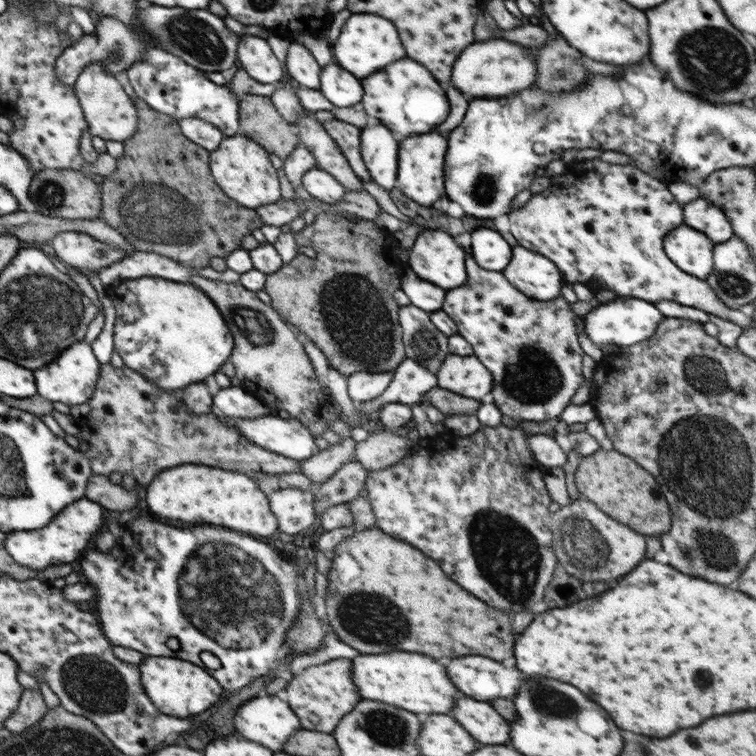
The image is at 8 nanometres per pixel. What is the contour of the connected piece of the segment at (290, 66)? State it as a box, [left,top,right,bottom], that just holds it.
[286,42,322,90]

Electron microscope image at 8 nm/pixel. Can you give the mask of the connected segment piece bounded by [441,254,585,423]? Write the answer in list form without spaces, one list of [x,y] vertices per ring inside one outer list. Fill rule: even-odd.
[[[468,254],[468,258],[466,258],[466,272],[468,276],[466,277],[466,283],[446,291],[444,304],[441,306],[441,309],[456,323],[458,335],[464,337],[464,339],[472,345],[472,354],[490,371],[494,384],[492,385],[491,394],[488,399],[500,409],[502,414],[507,414],[509,417],[518,420],[518,422],[522,420],[538,420],[540,423],[542,420],[560,417],[563,410],[571,404],[572,396],[576,394],[576,390],[578,390],[584,382],[582,356],[584,356],[585,353],[582,351],[580,342],[578,341],[578,326],[576,326],[577,315],[572,311],[571,304],[561,296],[553,298],[552,300],[531,299],[529,296],[520,292],[514,285],[510,284],[510,281],[502,276],[502,272],[488,272],[488,270],[480,268],[480,266],[472,260],[470,254]]]

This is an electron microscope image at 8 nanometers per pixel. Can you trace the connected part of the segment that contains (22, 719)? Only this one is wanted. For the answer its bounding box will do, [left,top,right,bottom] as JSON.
[4,688,48,733]

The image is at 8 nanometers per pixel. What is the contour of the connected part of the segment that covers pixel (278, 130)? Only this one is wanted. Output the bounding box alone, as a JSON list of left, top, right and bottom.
[240,94,300,161]

